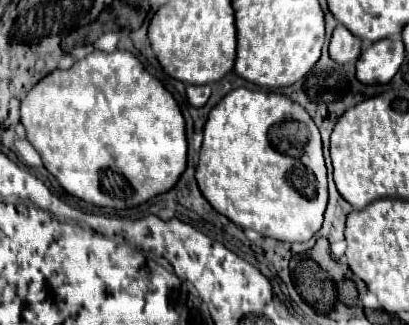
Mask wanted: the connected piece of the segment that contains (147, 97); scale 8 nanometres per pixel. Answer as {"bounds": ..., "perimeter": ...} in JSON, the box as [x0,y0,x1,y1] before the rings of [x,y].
{"bounds":[21,50,187,208],"perimeter":[[[95,50],[69,70],[53,70],[21,100],[21,124],[25,126],[27,140],[41,154],[43,166],[57,182],[69,194],[97,206],[135,208],[151,196],[171,190],[187,164],[183,114],[171,92],[131,52]]]}

